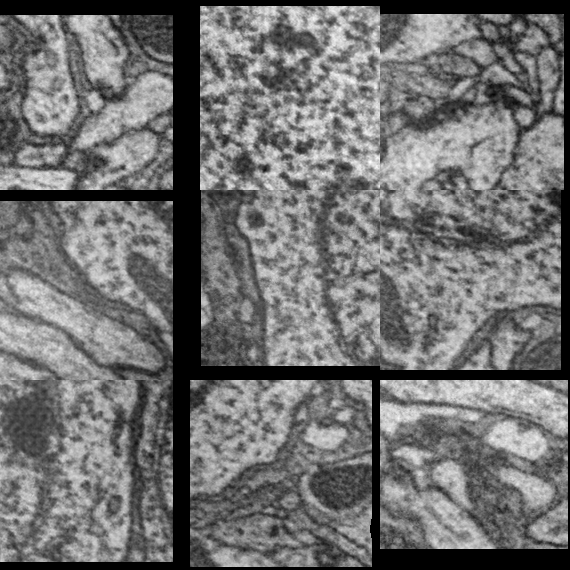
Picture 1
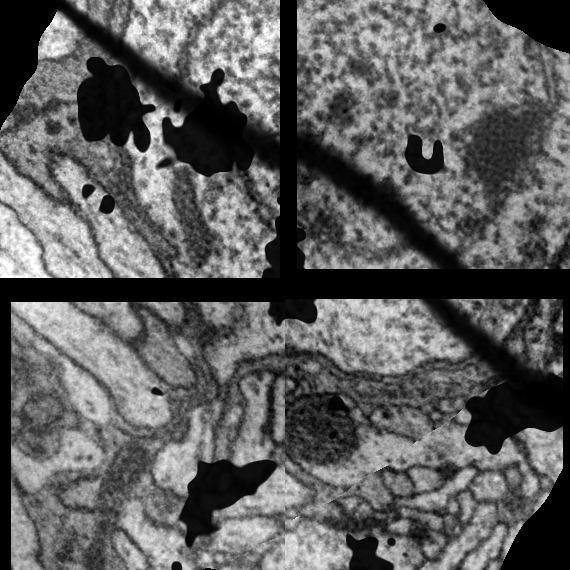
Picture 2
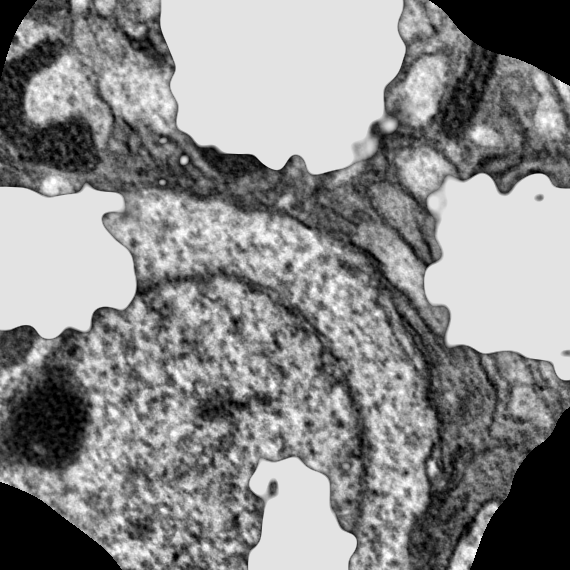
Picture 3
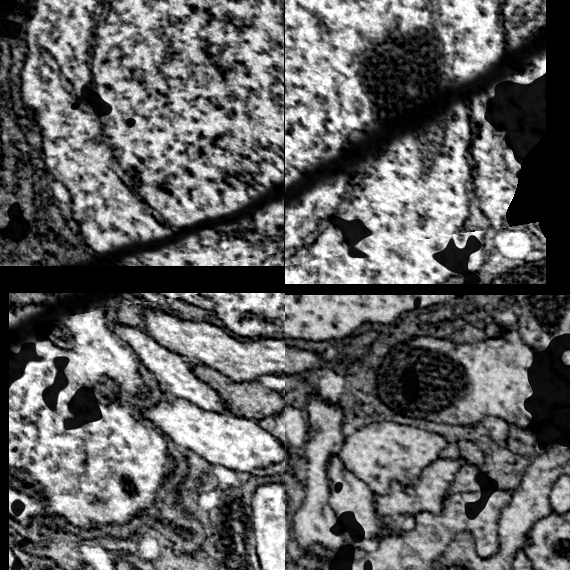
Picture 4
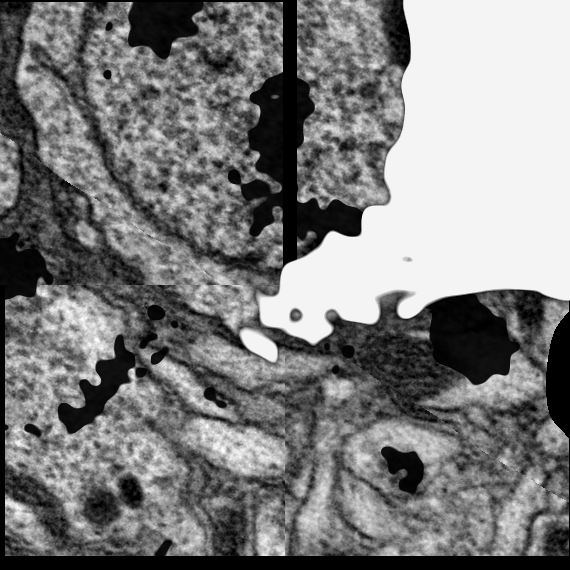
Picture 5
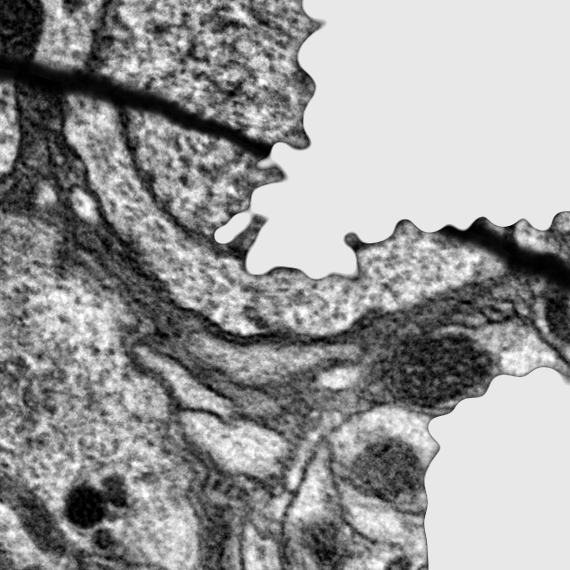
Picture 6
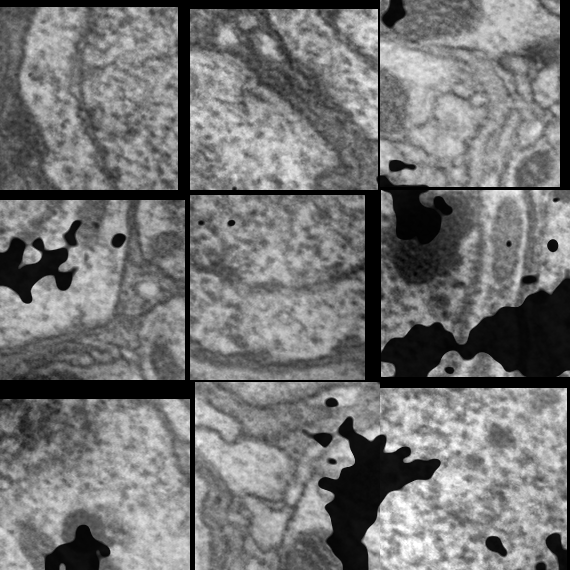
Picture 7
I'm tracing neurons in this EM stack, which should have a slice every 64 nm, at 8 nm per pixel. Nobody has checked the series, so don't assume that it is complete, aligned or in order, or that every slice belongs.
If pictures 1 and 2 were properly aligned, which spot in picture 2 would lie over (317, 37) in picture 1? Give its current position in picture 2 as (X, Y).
(399, 80)

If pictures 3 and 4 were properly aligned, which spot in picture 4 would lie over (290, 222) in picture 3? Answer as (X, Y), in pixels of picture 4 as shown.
(317, 334)

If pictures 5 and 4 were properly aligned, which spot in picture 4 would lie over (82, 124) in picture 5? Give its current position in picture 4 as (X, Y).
(89, 128)

